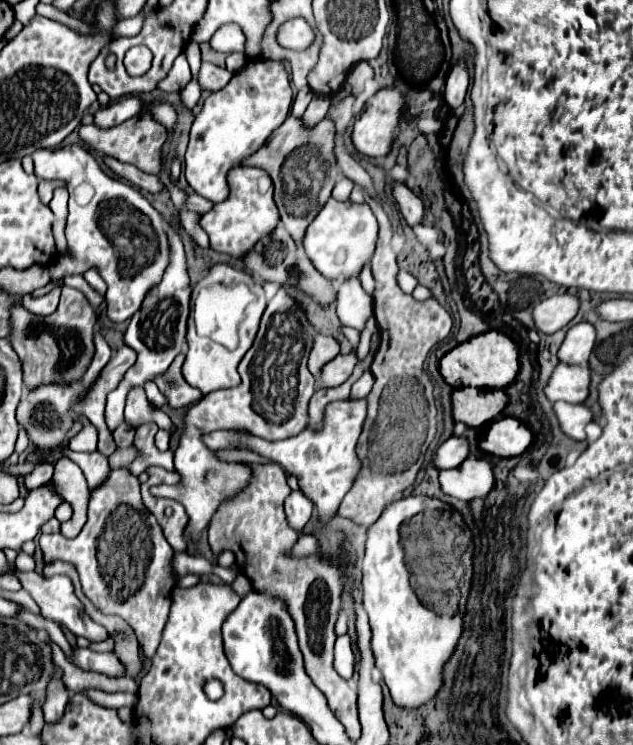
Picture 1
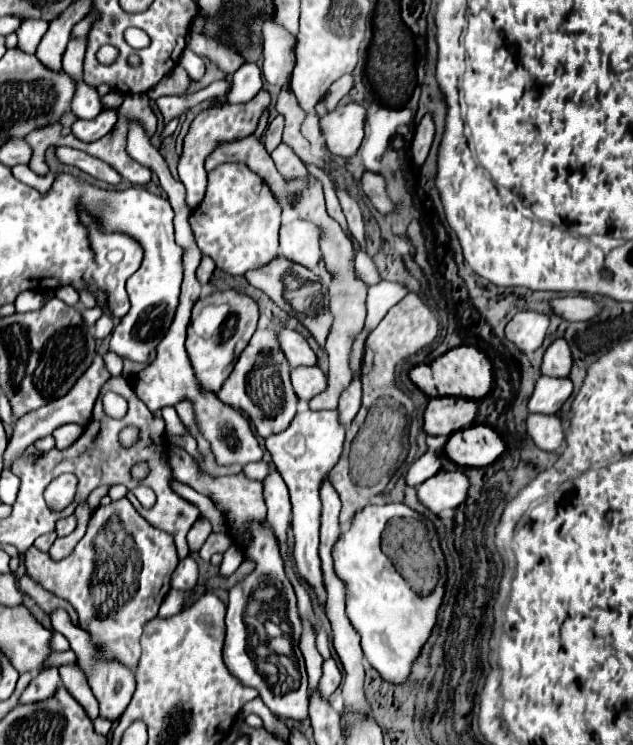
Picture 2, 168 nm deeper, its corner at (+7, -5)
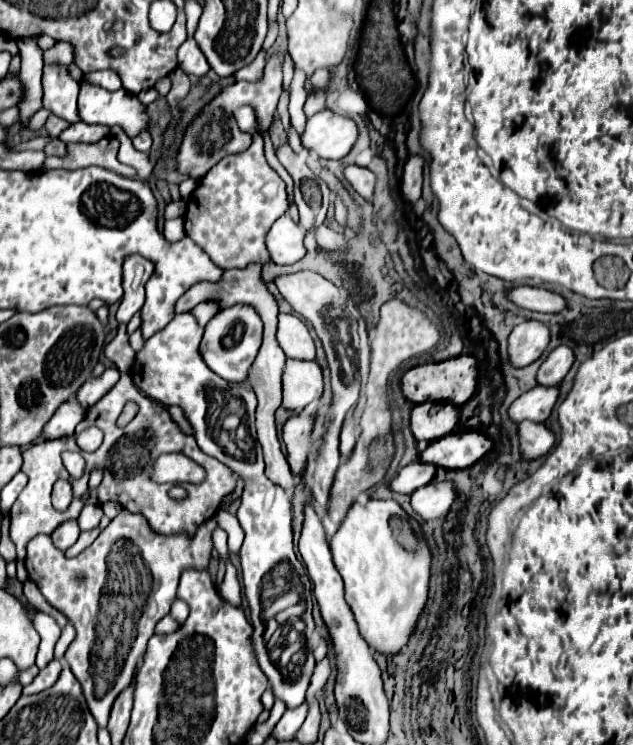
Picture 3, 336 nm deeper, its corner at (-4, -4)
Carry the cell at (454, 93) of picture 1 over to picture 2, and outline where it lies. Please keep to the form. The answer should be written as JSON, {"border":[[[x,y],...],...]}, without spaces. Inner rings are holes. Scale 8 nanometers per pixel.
{"border":[[[427,114],[421,120],[421,124],[417,126],[413,142],[411,142],[411,160],[413,160],[415,168],[421,168],[421,164],[425,162],[429,148],[431,148],[431,142],[433,142],[433,134],[435,134],[435,126],[433,126],[431,116]]]}

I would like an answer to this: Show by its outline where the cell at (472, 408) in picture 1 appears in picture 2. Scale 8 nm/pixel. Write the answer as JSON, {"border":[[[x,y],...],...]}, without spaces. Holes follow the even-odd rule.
{"border":[[[431,398],[423,412],[423,430],[431,436],[449,436],[469,426],[477,414],[477,404],[467,398]]]}

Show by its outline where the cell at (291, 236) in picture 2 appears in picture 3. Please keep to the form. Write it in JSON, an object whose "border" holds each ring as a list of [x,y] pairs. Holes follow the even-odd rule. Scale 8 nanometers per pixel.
{"border":[[[282,215],[268,233],[268,251],[278,265],[292,265],[306,255],[306,231],[290,217]]]}

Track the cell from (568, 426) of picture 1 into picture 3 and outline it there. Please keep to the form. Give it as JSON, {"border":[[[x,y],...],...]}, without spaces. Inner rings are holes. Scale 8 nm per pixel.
{"border":[[[522,421],[520,423],[520,449],[524,459],[536,459],[548,455],[556,445],[556,435],[544,423]]]}

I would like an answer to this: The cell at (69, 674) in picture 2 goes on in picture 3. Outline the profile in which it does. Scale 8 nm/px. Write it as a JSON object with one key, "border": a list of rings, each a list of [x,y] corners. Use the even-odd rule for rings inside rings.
{"border":[[[122,509],[110,521],[110,525],[98,535],[98,539],[74,559],[66,559],[64,553],[54,547],[48,535],[38,535],[28,543],[26,569],[30,579],[38,585],[42,595],[54,607],[58,607],[76,627],[76,639],[64,653],[64,659],[70,665],[76,679],[80,681],[84,697],[88,701],[88,709],[92,711],[98,727],[106,727],[116,693],[120,693],[124,687],[128,687],[128,683],[134,681],[136,669],[144,661],[146,645],[148,645],[148,639],[154,635],[154,627],[158,619],[168,615],[172,603],[176,601],[178,579],[182,569],[208,567],[210,551],[212,551],[210,533],[214,527],[216,527],[214,519],[202,523],[200,531],[192,539],[188,539],[186,535],[160,535],[150,527],[144,515]],[[98,647],[100,647],[100,667],[92,667]]]}

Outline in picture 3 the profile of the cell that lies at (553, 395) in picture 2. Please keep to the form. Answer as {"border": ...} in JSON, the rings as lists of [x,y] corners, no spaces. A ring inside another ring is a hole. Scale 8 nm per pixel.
{"border":[[[538,385],[534,389],[530,389],[528,393],[520,395],[520,399],[516,399],[516,403],[512,403],[510,407],[510,415],[512,419],[516,419],[516,423],[522,423],[524,419],[530,421],[546,421],[556,405],[560,397],[560,387],[546,387],[546,385]]]}

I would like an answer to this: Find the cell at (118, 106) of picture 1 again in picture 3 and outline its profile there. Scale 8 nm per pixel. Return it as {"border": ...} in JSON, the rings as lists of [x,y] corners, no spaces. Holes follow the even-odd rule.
{"border":[[[74,123],[70,125],[66,131],[60,133],[60,139],[64,143],[70,143],[70,141],[82,141],[82,143],[92,143],[92,141],[100,141],[104,139],[106,135],[110,135],[110,127],[104,127],[104,125],[88,125],[88,123]]]}

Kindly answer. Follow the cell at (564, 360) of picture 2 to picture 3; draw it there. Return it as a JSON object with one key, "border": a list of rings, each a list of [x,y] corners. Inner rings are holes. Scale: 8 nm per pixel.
{"border":[[[556,347],[548,357],[546,361],[542,363],[542,367],[538,369],[538,383],[540,385],[558,385],[562,383],[562,379],[566,377],[566,373],[570,371],[574,363],[574,351],[570,347]]]}

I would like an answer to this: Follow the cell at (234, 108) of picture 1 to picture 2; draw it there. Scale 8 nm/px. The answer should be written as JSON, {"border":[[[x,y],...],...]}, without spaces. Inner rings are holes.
{"border":[[[261,90],[247,104],[229,104],[229,102],[223,102],[223,104],[215,104],[215,106],[203,110],[201,114],[197,114],[197,118],[191,124],[189,134],[185,136],[183,156],[179,160],[179,178],[185,184],[185,190],[187,190],[185,202],[189,202],[189,208],[197,208],[197,204],[201,202],[201,198],[205,194],[205,188],[207,188],[207,172],[203,168],[205,156],[209,156],[213,152],[213,148],[217,146],[217,142],[229,142],[229,140],[251,136],[253,130],[255,130],[255,126],[257,126],[259,116],[261,116],[261,110],[269,108],[269,104],[271,104],[269,94]]]}

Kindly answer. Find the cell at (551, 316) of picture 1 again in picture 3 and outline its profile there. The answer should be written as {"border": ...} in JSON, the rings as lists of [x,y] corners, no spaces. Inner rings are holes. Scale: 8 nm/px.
{"border":[[[522,321],[508,337],[508,353],[514,367],[534,363],[550,343],[550,329],[542,321]]]}

